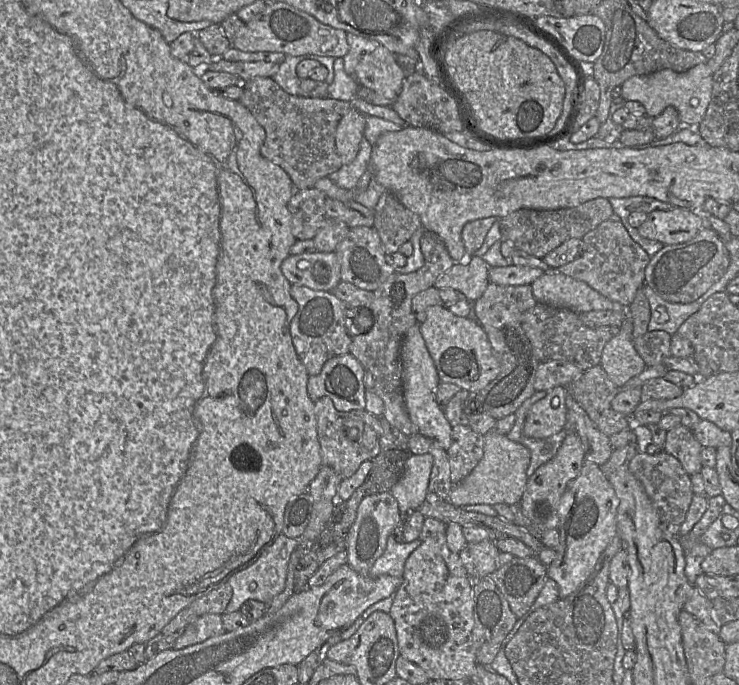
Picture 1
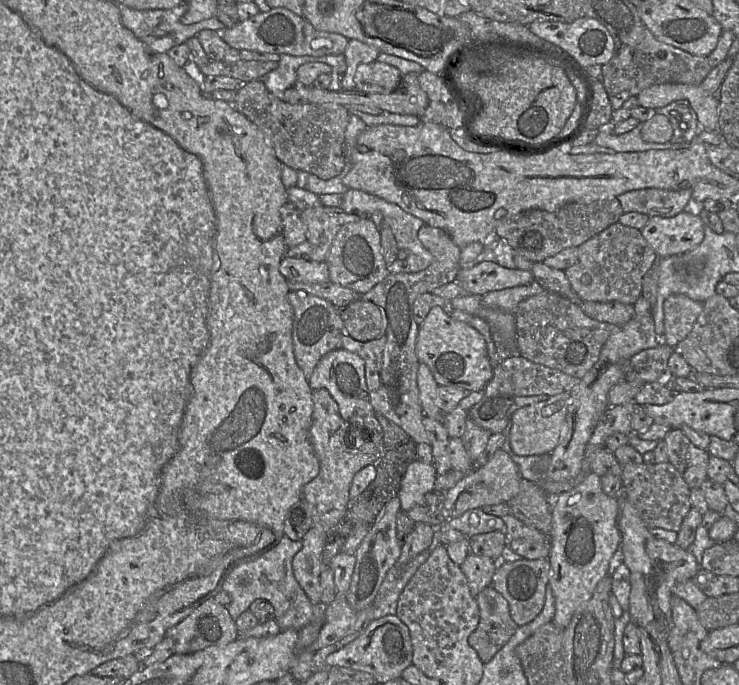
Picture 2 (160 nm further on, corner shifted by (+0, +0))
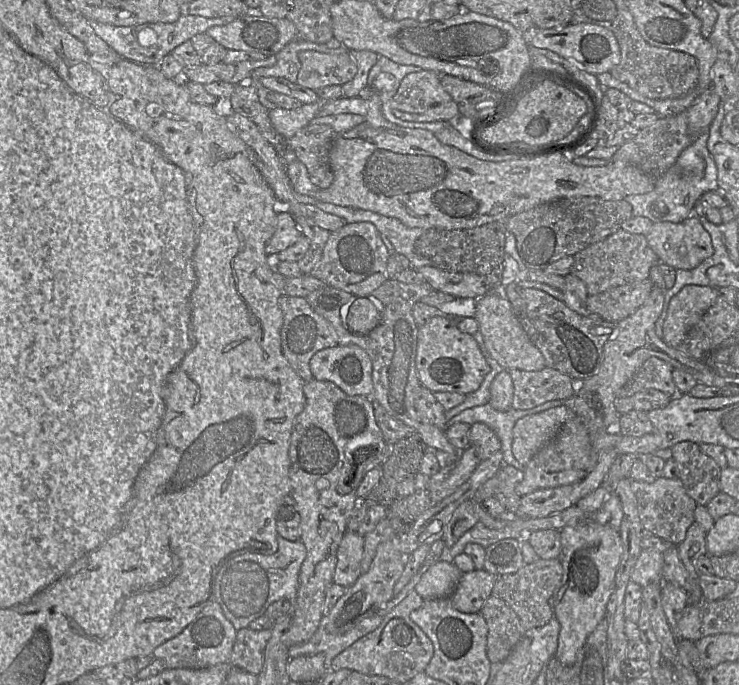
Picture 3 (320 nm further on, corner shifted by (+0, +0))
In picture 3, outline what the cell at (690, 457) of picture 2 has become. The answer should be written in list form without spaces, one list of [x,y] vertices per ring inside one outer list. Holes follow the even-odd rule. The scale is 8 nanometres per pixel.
[[[682,441],[671,447],[678,478],[686,493],[697,503],[707,506],[720,491],[721,468],[698,444]]]

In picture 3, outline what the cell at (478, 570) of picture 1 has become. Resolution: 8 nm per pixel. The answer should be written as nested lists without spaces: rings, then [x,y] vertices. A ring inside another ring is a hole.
[[[485,569],[463,573],[451,596],[453,607],[462,613],[478,613],[487,598],[492,595],[497,578]]]

